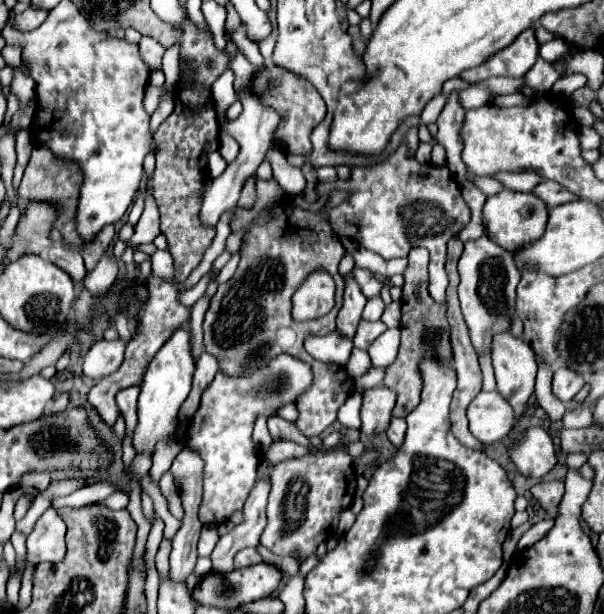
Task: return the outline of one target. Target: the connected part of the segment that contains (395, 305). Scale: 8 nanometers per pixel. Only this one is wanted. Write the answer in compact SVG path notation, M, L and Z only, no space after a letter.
M392 301L391 304L389 304L382 316L381 321L383 321L387 328L395 328L399 327L400 325L400 319L401 319L401 303L400 301Z

